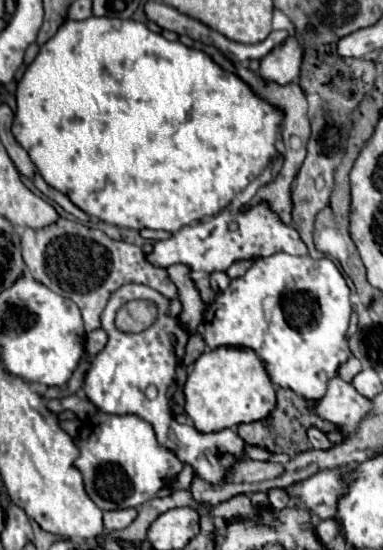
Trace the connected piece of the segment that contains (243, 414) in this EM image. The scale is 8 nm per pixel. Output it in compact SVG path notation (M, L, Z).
M221 346L203 352L187 376L183 394L185 414L203 434L263 420L275 408L275 388L271 384L271 378L267 378L263 362L259 362L257 354L247 348Z

